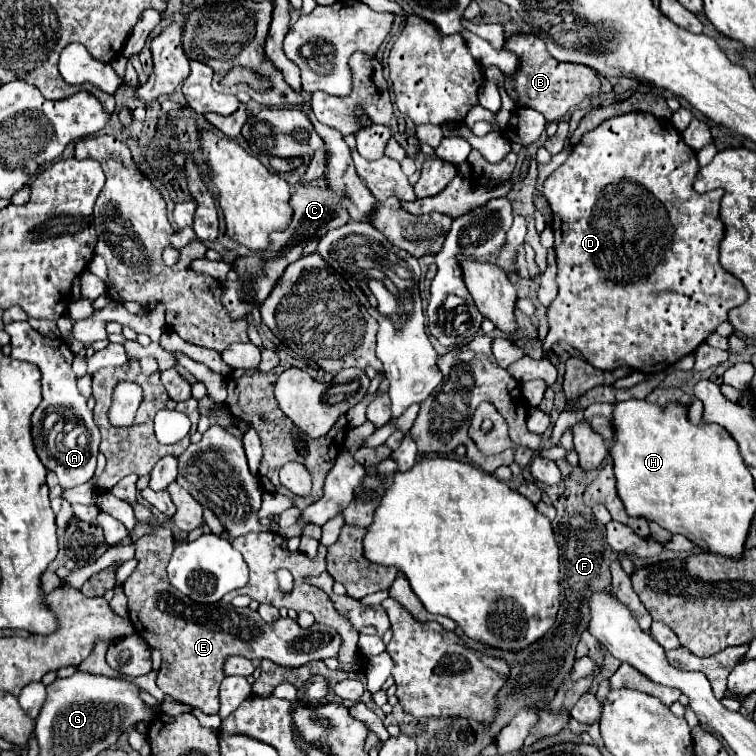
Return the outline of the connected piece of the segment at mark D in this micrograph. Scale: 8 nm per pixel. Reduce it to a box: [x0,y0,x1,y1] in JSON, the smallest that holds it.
[542,113,747,375]

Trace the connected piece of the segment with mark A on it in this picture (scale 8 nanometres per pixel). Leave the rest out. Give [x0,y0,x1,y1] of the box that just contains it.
[5,321,99,489]

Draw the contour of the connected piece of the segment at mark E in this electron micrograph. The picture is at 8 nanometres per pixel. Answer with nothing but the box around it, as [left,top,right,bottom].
[123,527,341,713]

